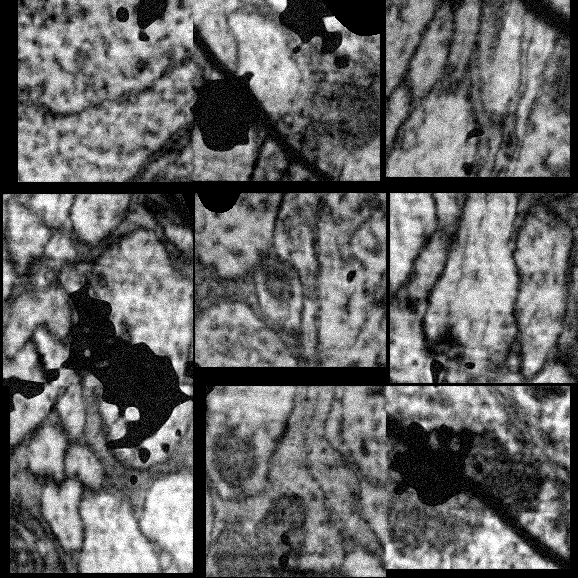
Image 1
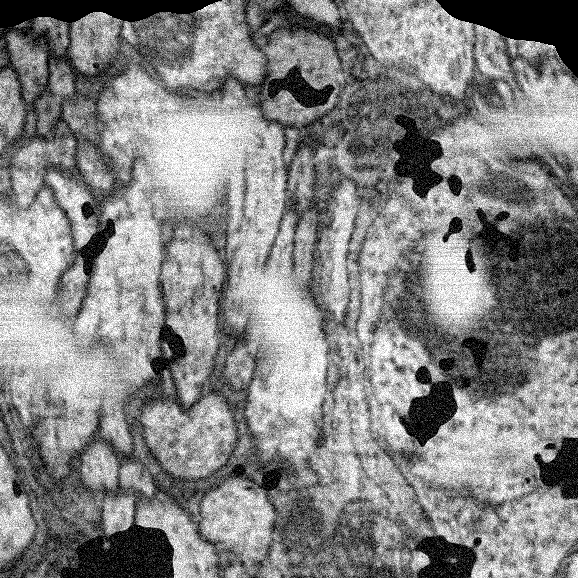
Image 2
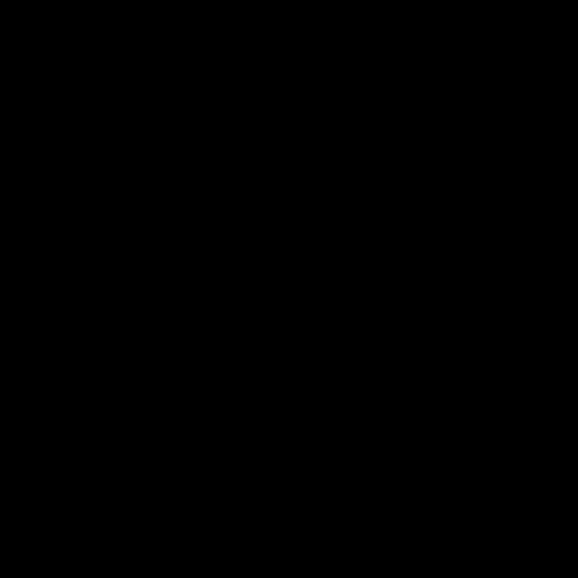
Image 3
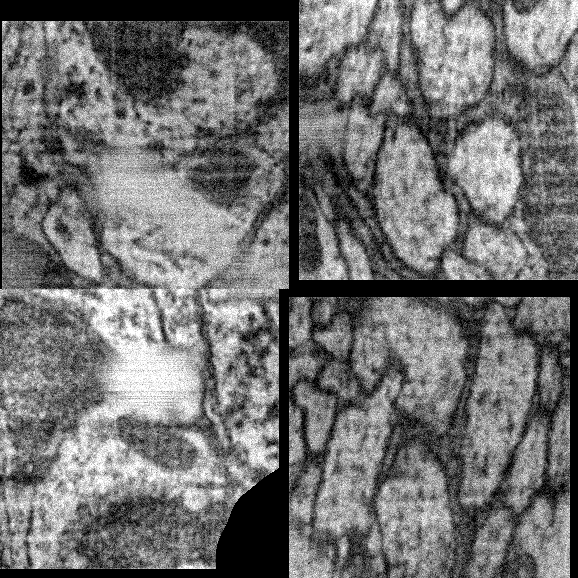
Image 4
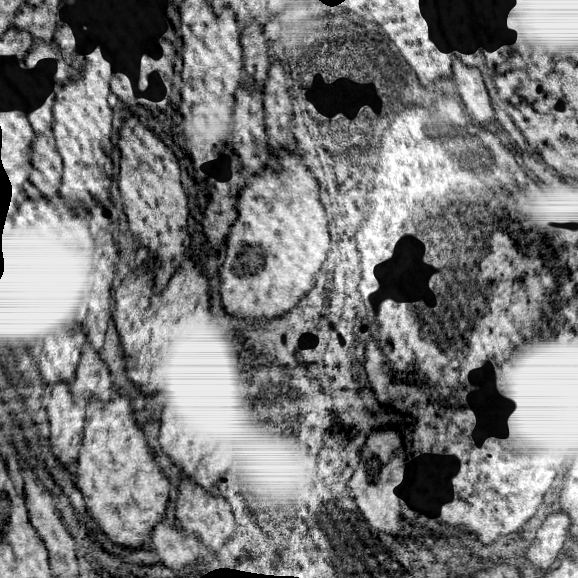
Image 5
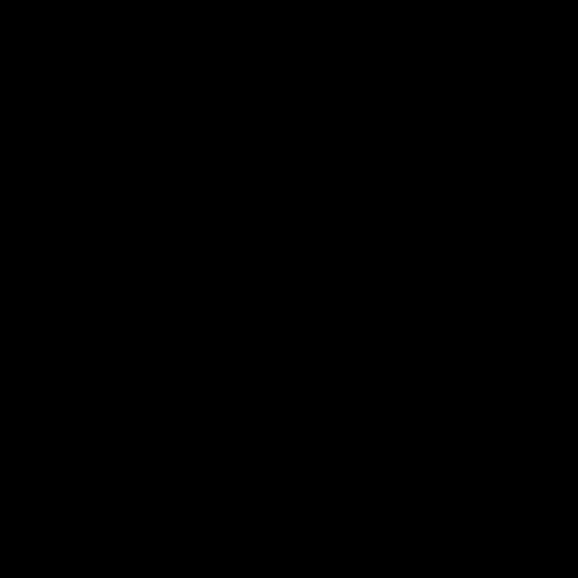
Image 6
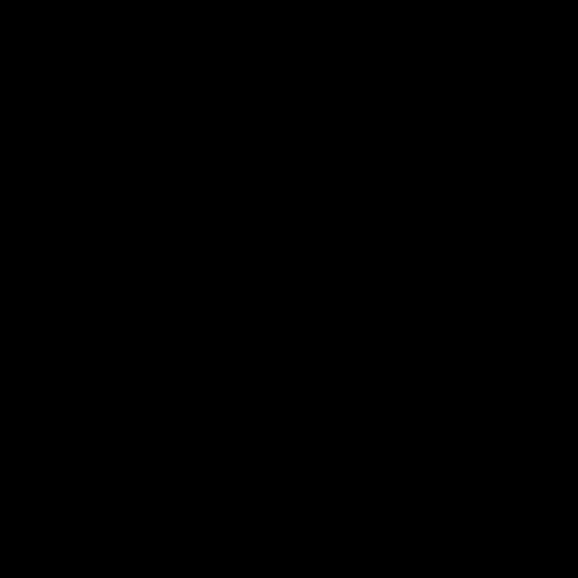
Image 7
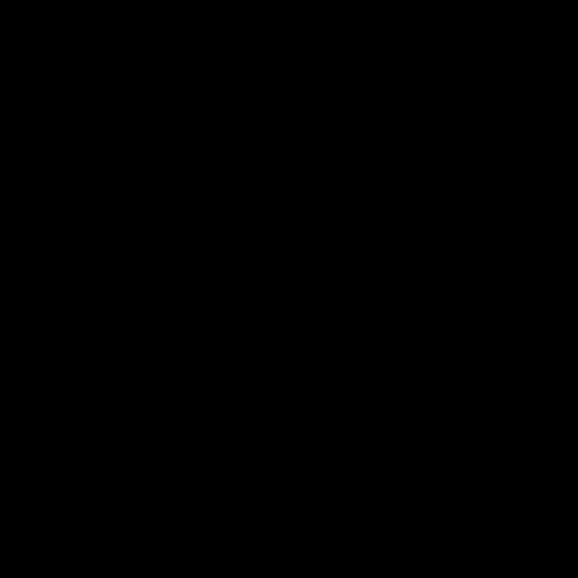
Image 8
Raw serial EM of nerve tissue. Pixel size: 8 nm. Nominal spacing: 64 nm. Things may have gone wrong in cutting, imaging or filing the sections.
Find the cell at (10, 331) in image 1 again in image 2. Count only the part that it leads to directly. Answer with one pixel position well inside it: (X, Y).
(27, 167)

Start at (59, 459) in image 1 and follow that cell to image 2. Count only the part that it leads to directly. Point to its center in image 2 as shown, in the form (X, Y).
(99, 466)

